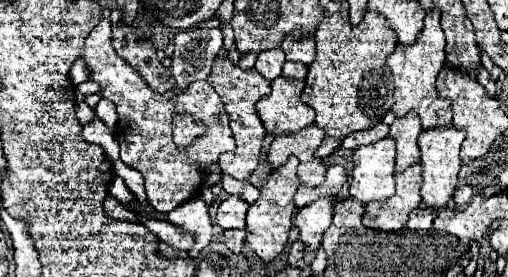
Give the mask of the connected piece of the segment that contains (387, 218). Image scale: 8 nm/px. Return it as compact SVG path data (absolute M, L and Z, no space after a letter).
M421 162L413 167L401 171L395 175L397 179L397 191L393 197L385 201L373 201L369 203L369 227L381 229L381 231L399 231L407 219L409 213L421 203Z

